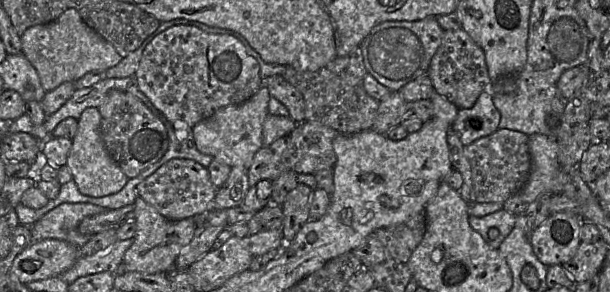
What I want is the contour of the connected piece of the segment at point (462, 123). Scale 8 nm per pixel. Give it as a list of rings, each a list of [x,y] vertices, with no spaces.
[[[485,89],[473,107],[458,110],[452,128],[464,146],[499,129],[501,115],[492,98],[490,89]]]

